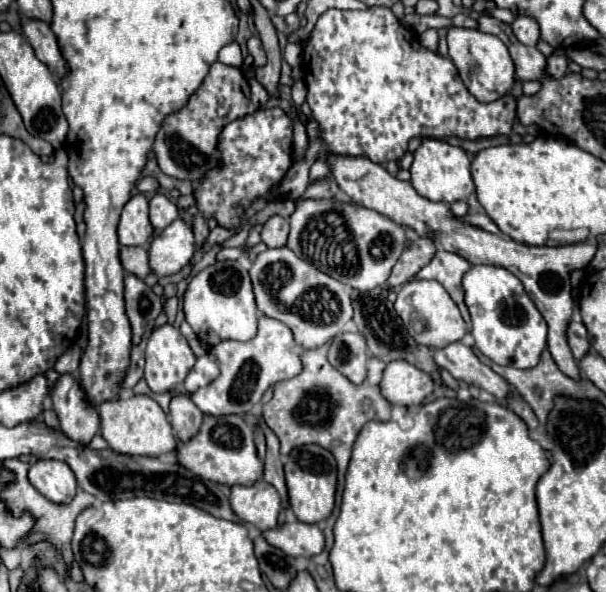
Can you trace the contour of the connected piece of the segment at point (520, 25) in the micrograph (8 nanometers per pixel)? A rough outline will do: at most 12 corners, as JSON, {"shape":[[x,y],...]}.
{"shape":[[528,16],[512,22],[512,32],[520,44],[536,46],[538,24]]}

